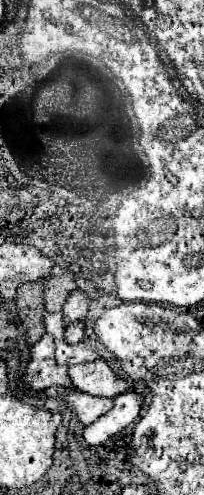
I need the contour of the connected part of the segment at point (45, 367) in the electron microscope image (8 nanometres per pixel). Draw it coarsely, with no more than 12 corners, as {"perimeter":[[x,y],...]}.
{"perimeter":[[50,335],[30,347],[22,379],[32,391],[70,385],[52,359]]}

